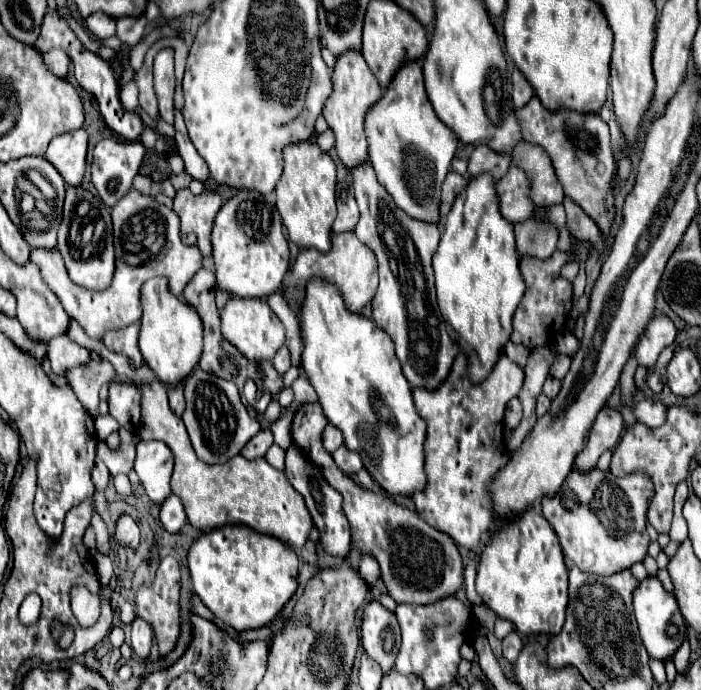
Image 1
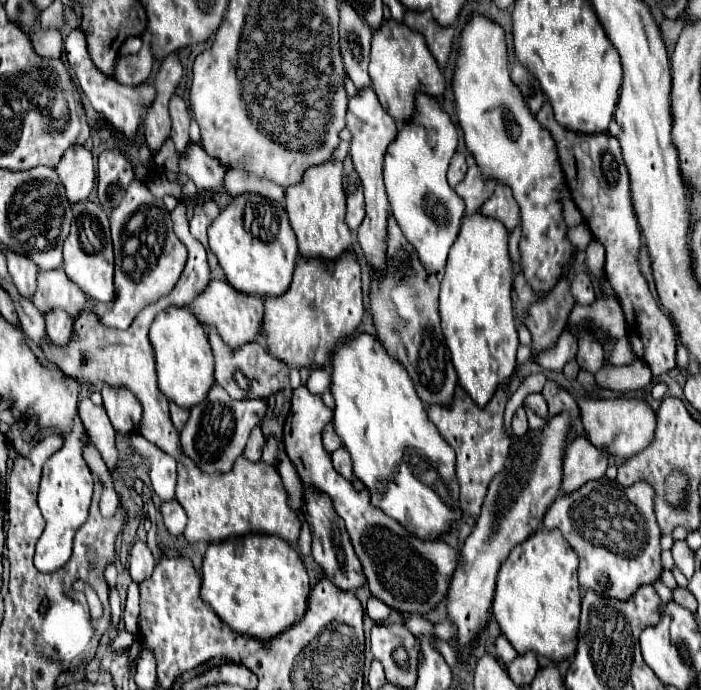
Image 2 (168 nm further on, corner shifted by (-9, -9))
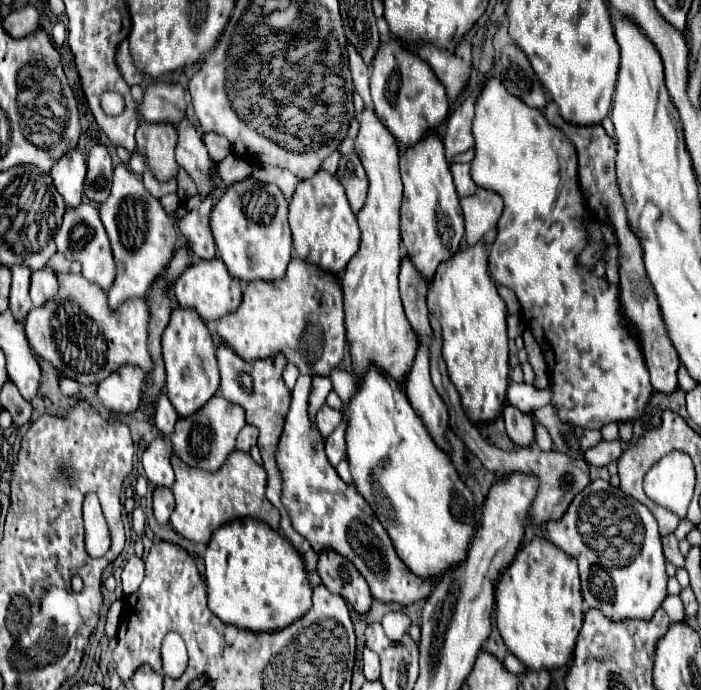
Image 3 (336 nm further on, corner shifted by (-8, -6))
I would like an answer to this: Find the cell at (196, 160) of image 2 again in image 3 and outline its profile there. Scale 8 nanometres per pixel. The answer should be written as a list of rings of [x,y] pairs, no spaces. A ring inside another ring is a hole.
[[[228,155],[226,159],[222,159],[220,163],[216,163],[214,167],[214,177],[218,177],[226,187],[230,187],[232,183],[238,183],[242,179],[246,179],[252,171],[252,165],[236,155]]]

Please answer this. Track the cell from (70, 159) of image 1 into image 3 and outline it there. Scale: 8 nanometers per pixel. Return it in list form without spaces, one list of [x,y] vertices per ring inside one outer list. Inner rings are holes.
[[[72,149],[60,161],[54,163],[50,171],[56,189],[66,201],[66,207],[78,207],[84,193],[84,177],[86,177],[86,157]]]

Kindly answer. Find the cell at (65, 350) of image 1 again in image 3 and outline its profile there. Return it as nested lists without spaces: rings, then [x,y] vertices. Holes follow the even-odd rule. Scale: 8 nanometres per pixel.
[[[40,269],[32,273],[32,287],[30,287],[30,297],[34,307],[44,307],[50,299],[58,297],[58,279],[52,275],[48,269]]]

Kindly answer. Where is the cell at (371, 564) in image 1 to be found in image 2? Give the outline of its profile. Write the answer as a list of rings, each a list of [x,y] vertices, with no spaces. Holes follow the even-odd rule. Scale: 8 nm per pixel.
[[[373,596],[369,598],[369,602],[367,602],[367,614],[369,614],[369,618],[373,622],[385,622],[387,616],[389,616],[389,612],[391,612],[391,608],[385,606],[385,604],[381,604],[381,600],[377,600]]]

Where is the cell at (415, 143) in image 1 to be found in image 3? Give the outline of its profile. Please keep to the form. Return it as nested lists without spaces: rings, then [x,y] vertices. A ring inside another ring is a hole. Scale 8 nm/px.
[[[428,131],[416,147],[400,151],[400,175],[404,183],[400,233],[406,253],[410,255],[414,267],[432,279],[438,265],[450,259],[462,245],[464,237],[464,217],[460,209],[460,197],[444,155],[444,141],[436,131]]]

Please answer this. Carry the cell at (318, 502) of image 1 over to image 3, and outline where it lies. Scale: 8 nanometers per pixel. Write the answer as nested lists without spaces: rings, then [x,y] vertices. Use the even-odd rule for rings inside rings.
[[[324,549],[318,553],[318,575],[322,583],[332,591],[342,595],[348,603],[354,605],[356,611],[366,613],[372,603],[372,595],[368,591],[368,583],[360,575],[360,571],[344,559],[340,553],[332,549]]]

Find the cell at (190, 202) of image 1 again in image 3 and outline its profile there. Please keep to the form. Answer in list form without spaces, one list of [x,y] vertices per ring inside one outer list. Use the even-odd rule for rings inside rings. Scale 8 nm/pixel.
[[[194,195],[182,201],[178,211],[174,213],[180,233],[188,239],[188,243],[192,243],[194,255],[200,261],[210,261],[216,257],[216,247],[208,229],[210,211],[212,211],[212,195],[206,197]]]

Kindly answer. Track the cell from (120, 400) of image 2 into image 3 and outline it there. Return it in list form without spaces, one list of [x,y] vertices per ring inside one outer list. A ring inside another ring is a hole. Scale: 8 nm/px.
[[[122,367],[114,371],[108,379],[104,379],[96,393],[104,409],[112,415],[132,415],[138,411],[140,405],[140,391],[142,391],[144,375],[136,371],[136,367]]]

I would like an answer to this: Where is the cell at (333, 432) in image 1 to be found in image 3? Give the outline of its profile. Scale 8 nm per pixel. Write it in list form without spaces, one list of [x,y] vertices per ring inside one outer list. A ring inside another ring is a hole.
[[[322,405],[320,411],[316,413],[316,425],[318,425],[322,437],[332,435],[332,431],[334,431],[340,423],[342,423],[342,413],[330,409],[328,405]]]

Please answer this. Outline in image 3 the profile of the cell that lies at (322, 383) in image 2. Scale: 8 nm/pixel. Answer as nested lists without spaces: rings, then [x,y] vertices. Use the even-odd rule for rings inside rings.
[[[336,367],[332,373],[330,373],[330,381],[332,381],[332,389],[342,397],[342,401],[344,403],[348,403],[348,399],[352,397],[352,393],[354,393],[354,389],[356,389],[356,379],[350,375],[350,373],[346,373],[344,369],[340,369],[340,367]]]

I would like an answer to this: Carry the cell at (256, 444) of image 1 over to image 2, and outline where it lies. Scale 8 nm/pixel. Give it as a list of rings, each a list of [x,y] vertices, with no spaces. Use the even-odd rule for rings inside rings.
[[[257,426],[257,428],[253,428],[253,432],[249,434],[249,442],[247,442],[245,450],[243,450],[243,456],[245,456],[247,460],[251,460],[251,462],[257,462],[257,460],[261,460],[261,450],[263,450],[263,446],[265,446],[265,436],[263,436],[261,428]]]

